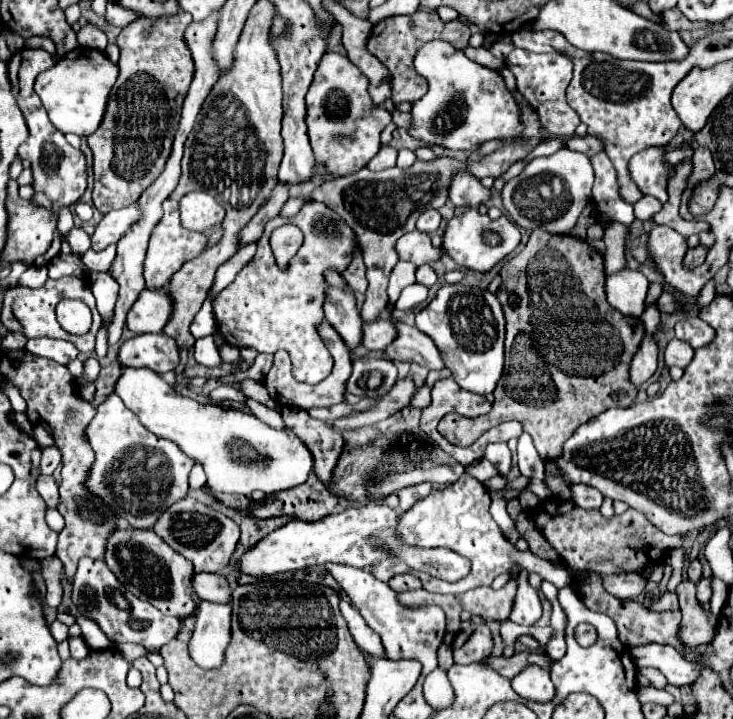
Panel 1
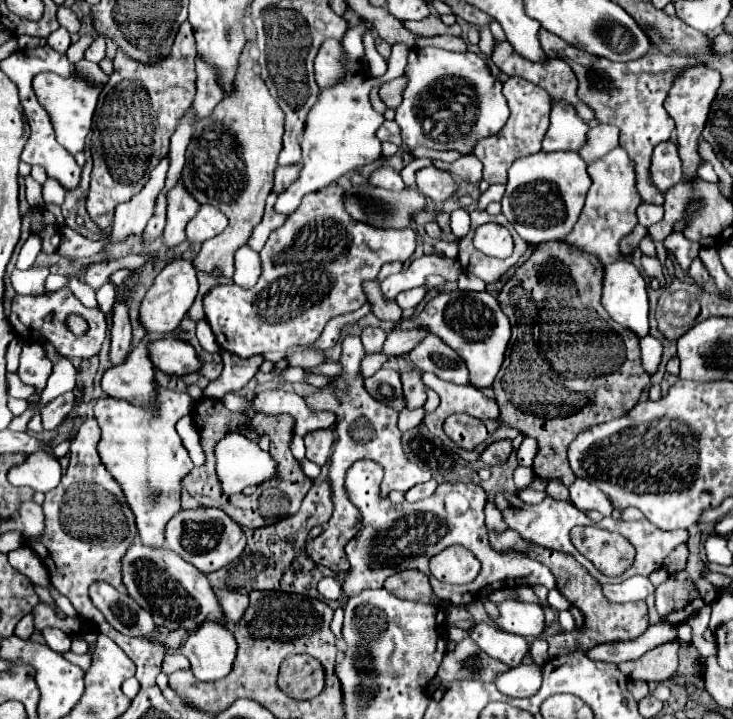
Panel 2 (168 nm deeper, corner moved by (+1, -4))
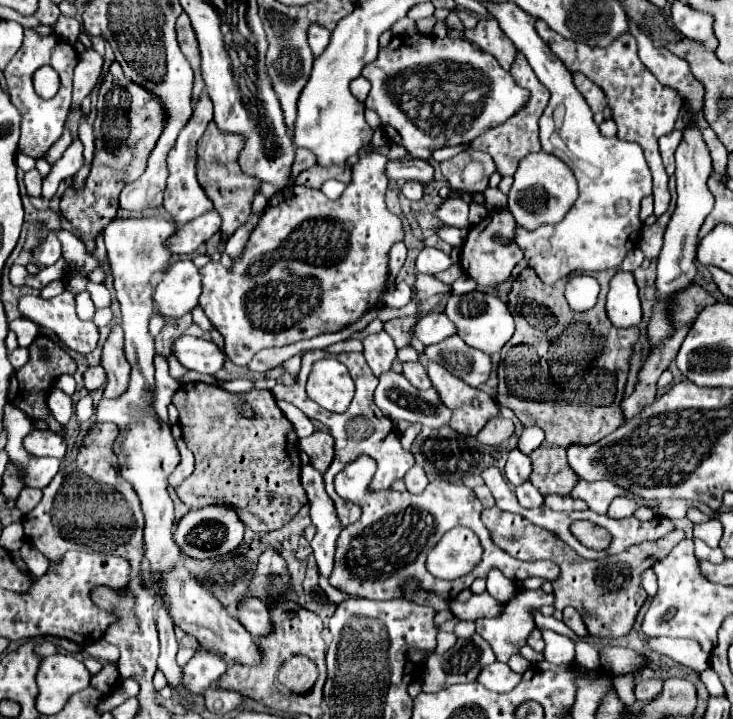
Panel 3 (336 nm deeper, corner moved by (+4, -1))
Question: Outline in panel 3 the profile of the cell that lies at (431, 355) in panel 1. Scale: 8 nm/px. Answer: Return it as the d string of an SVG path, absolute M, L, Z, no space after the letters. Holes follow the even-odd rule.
M452 336L438 344L432 344L424 350L424 354L474 388L482 386L492 370L490 356L482 350L472 350L472 346L468 346L460 336Z

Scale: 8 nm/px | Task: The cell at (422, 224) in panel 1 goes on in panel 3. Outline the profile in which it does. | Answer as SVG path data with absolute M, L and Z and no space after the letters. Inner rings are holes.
M441 224L437 228L436 233L442 240L449 243L451 246L461 247L466 241L468 228L456 228Z

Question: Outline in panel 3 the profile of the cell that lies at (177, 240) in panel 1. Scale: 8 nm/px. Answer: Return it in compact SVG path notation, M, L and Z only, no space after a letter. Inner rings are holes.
M204 96L196 104L192 118L182 128L182 132L180 132L180 136L176 140L176 146L168 154L168 170L170 170L170 176L168 176L168 186L164 190L164 208L166 208L166 212L178 224L186 224L186 222L190 222L190 220L194 220L194 218L198 218L204 212L210 212L214 208L212 202L208 200L208 196L204 194L202 186L196 180L196 142L204 134L208 122L212 122L212 102L210 102L208 96Z

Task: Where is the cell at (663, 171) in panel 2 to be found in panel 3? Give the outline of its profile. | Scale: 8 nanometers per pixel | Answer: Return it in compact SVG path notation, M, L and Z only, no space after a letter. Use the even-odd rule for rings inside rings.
M674 130L674 132L670 132L670 134L666 134L666 136L662 136L662 138L658 140L658 144L660 144L660 154L662 154L664 168L666 168L668 176L674 174L674 152L676 152L680 140L682 140L682 130Z

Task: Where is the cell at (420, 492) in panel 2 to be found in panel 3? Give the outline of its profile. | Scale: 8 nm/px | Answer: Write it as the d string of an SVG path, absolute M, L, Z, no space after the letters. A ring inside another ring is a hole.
M414 464L412 470L408 470L408 474L404 476L404 482L406 482L406 490L412 494L420 494L428 486L428 478L418 464Z

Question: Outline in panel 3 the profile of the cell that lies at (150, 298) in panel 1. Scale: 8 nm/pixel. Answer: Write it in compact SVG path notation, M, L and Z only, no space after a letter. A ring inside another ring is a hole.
M178 260L166 270L164 278L156 286L156 310L164 318L180 318L198 306L200 292L202 280L194 262Z

